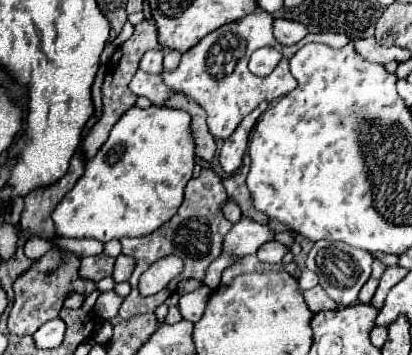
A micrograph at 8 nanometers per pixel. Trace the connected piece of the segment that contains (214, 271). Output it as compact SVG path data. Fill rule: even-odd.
M242 216L232 230L228 232L228 236L224 236L224 252L208 266L206 276L202 278L202 284L216 290L220 286L220 278L222 272L238 258L248 256L258 252L258 248L266 242L274 240L274 230L270 230L264 224L254 222L248 216Z

